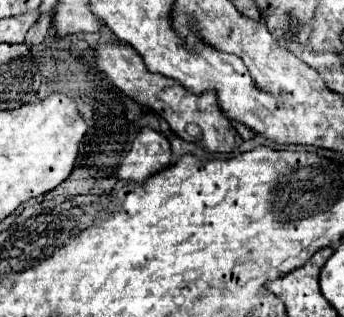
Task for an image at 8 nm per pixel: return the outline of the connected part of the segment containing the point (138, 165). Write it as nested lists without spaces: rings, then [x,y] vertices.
[[[145,127],[145,129],[141,129],[141,131],[137,133],[137,137],[135,137],[135,141],[133,141],[133,145],[131,145],[131,151],[125,155],[125,159],[123,159],[123,163],[119,165],[115,177],[117,177],[119,181],[145,183],[151,175],[155,175],[157,171],[161,171],[161,169],[165,169],[165,167],[169,167],[169,165],[171,165],[171,145],[169,145],[169,141],[165,139],[163,133]]]

